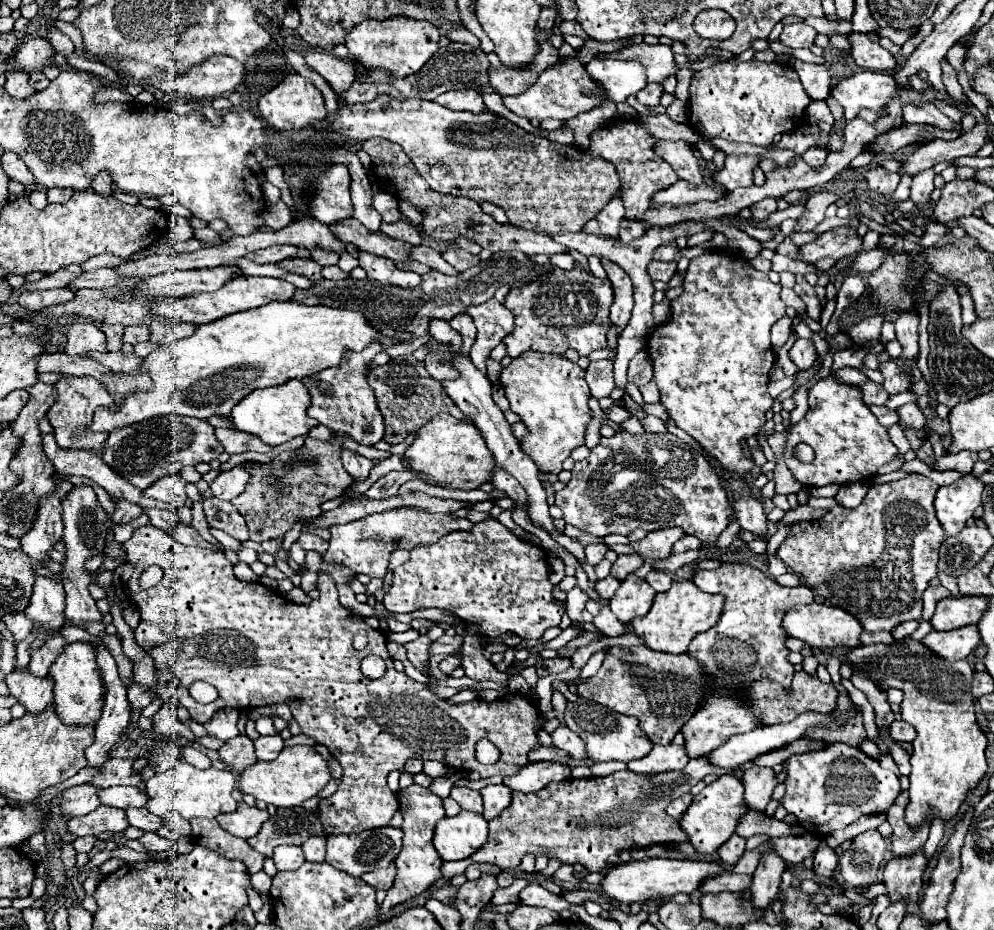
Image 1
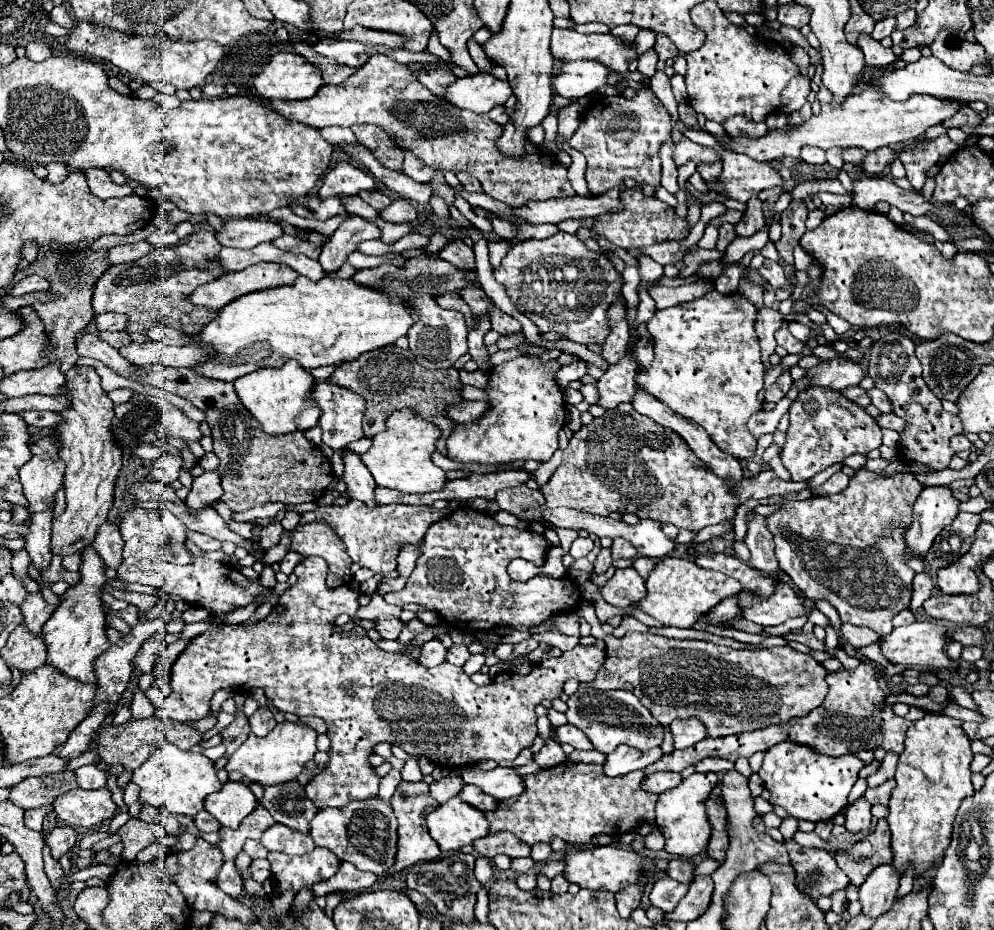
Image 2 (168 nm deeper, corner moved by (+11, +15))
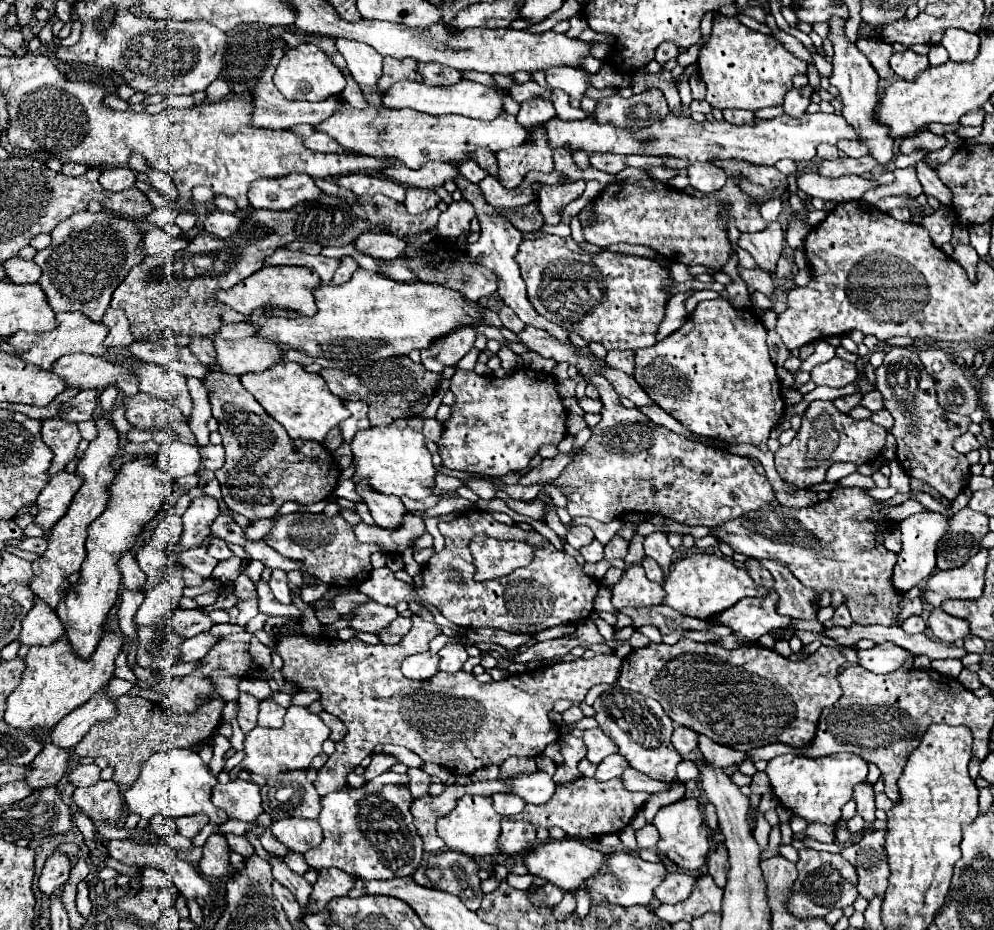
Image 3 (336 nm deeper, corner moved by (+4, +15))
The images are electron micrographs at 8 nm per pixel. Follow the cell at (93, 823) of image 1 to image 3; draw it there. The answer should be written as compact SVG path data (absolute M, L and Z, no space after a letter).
M98 781L90 787L78 787L74 791L74 803L88 817L102 817L102 821L118 819L124 811L120 789L114 781Z

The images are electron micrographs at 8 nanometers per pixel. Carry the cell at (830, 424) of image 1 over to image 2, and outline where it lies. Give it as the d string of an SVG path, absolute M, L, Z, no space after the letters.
M809 387L791 403L787 443L781 451L781 461L793 481L805 481L833 463L843 463L843 459L853 453L867 455L879 445L881 427L863 407L849 401L835 389Z

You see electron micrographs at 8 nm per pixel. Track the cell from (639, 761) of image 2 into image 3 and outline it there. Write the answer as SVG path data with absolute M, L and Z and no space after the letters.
M610 755L606 757L598 767L596 767L596 775L594 779L596 781L608 781L608 779L614 779L614 777L620 777L622 769L626 769L628 763L622 755Z

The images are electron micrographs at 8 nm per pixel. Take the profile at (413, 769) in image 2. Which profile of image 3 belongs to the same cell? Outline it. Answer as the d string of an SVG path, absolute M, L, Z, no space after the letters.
M386 771L358 789L340 789L320 799L322 811L318 817L324 829L324 839L318 847L306 853L312 869L336 867L362 879L394 879L412 875L422 861L422 839L412 823L412 795L402 781L408 775Z

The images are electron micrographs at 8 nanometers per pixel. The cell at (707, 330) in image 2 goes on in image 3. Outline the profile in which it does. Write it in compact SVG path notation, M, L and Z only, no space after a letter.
M724 297L702 301L676 333L652 347L634 349L634 359L634 379L648 393L648 397L696 435L706 435L732 445L760 445L768 441L770 431L778 425L778 419L784 413L782 387L776 377L776 367L768 355L766 329L762 321L756 317L746 321L744 311L734 309Z

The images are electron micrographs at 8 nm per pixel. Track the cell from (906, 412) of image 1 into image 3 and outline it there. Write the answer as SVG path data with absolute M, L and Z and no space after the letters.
M874 389L874 391L870 391L870 393L864 393L864 395L862 395L860 405L864 405L866 409L870 409L870 411L874 413L874 411L880 411L880 409L884 407L884 401L882 401L882 395Z

